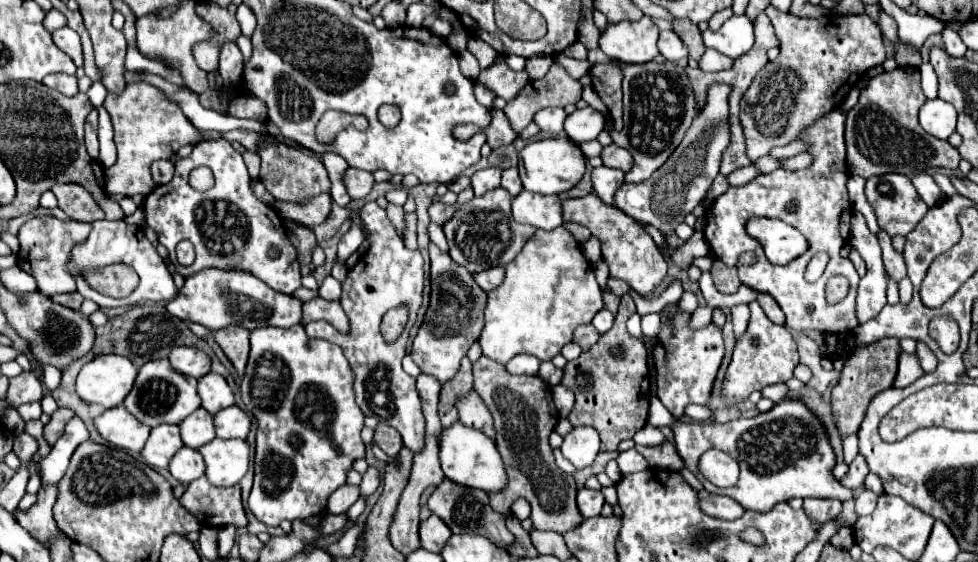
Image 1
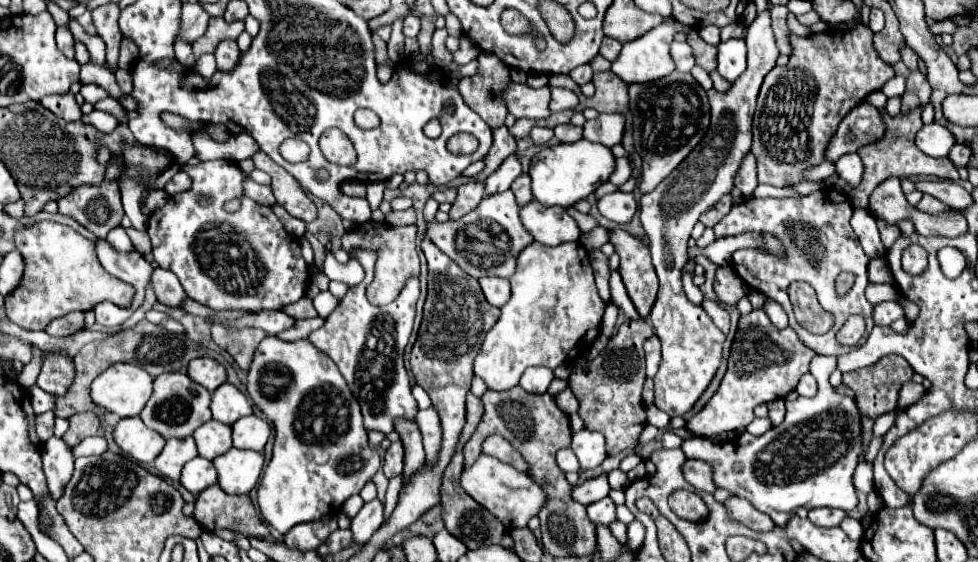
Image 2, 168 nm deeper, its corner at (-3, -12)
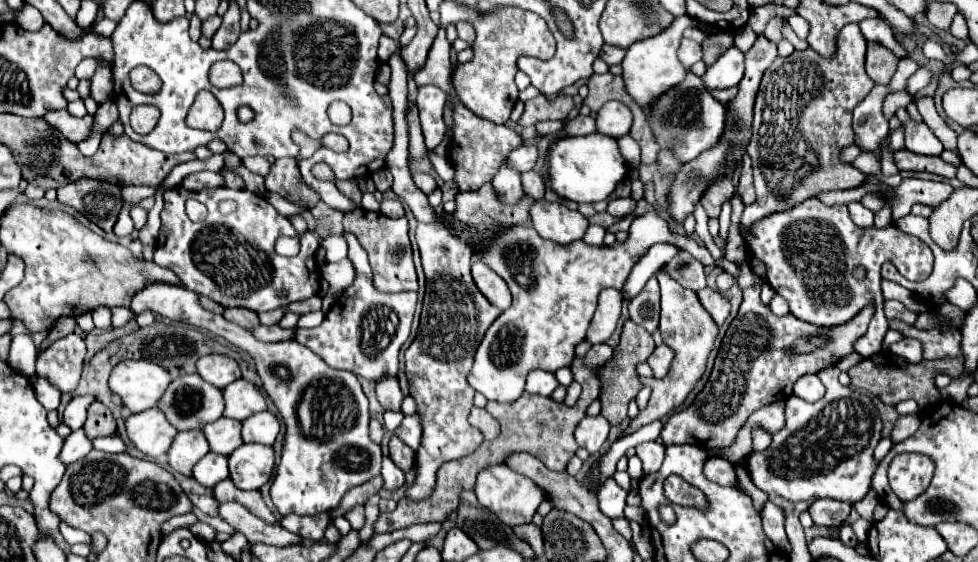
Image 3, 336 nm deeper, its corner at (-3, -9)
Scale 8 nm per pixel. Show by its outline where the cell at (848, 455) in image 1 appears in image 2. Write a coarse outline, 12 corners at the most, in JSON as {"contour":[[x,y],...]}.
{"contour":[[900,410],[885,413],[876,419],[874,437],[883,436],[893,426]]}

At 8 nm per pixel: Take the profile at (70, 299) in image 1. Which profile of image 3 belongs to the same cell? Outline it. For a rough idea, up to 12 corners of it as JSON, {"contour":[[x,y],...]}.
{"contour":[[59,318],[41,346],[67,336],[75,326],[75,318]]}

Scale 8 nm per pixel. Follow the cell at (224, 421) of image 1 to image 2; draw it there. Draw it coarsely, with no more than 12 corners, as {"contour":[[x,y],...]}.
{"contour":[[247,415],[231,425],[233,447],[263,451],[269,423]]}

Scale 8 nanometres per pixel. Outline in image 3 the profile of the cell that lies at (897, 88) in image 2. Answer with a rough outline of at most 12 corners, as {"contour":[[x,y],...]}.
{"contour":[[919,68],[909,78],[907,92],[915,96],[929,86],[933,74],[927,68]]}

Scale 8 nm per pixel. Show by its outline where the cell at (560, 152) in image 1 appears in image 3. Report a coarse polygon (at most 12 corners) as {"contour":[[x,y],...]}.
{"contour":[[559,140],[551,184],[573,202],[609,198],[629,174],[617,140]]}

